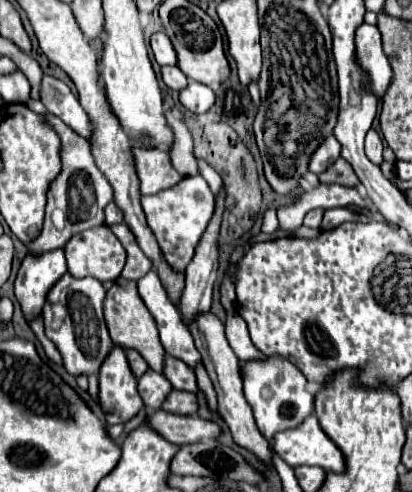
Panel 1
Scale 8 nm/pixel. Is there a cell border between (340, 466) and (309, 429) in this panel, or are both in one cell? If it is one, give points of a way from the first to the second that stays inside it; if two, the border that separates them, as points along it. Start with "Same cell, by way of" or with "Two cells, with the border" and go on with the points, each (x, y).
Same cell, by way of (322, 450)

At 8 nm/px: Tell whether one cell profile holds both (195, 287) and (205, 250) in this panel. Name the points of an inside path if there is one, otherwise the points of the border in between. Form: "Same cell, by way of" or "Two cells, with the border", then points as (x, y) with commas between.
Same cell, by way of (196, 282)

